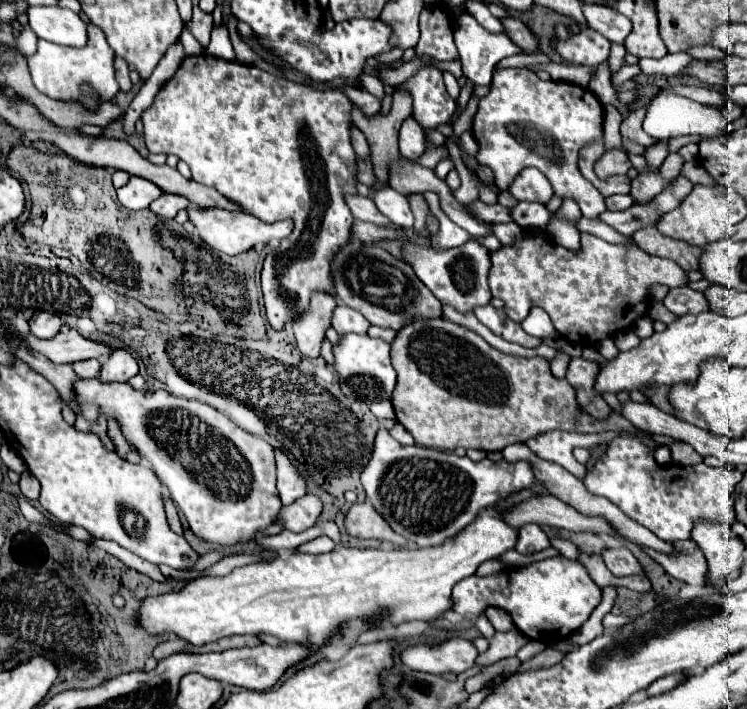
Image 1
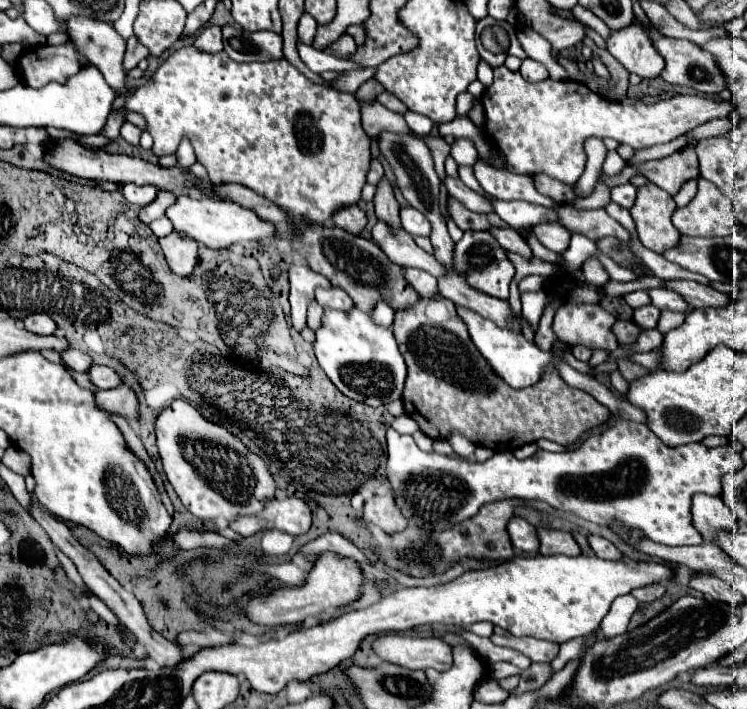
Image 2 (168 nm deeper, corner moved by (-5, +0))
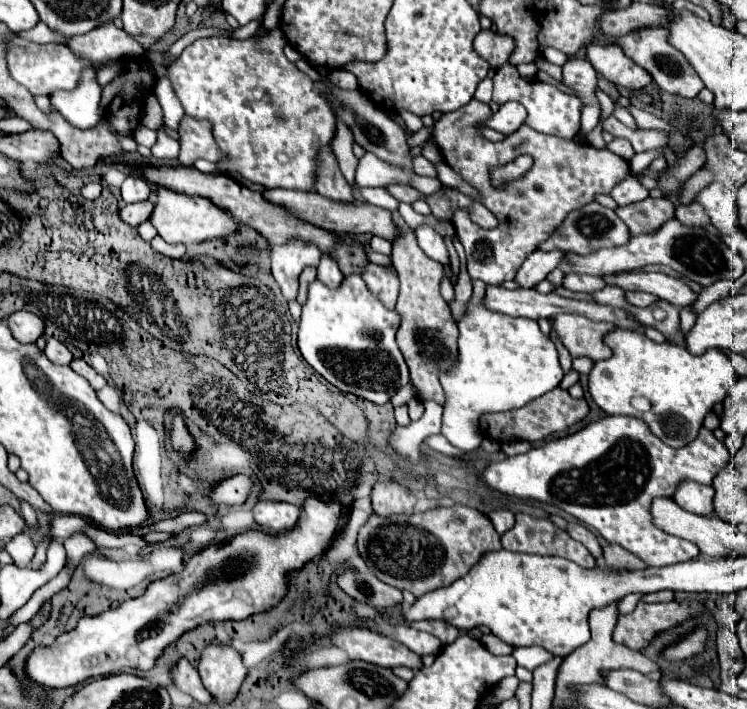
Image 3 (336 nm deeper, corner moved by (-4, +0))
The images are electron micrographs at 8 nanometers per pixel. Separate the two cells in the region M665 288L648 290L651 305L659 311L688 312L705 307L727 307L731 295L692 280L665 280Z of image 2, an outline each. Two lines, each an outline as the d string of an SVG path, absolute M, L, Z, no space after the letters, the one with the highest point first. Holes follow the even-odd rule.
M665 280L664 287L683 297L692 309L727 307L730 304L731 295L692 280Z
M654 288L648 290L651 305L656 306L659 311L670 310L674 312L688 312L692 308L689 307L686 300L671 290L665 288Z

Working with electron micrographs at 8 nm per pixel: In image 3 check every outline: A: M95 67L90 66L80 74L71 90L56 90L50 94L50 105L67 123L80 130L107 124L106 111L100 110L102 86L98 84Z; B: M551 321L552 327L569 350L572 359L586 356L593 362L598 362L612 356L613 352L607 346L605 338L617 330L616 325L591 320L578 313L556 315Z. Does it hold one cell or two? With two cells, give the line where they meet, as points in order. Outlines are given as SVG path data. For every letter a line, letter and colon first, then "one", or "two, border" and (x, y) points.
A: one
B: one

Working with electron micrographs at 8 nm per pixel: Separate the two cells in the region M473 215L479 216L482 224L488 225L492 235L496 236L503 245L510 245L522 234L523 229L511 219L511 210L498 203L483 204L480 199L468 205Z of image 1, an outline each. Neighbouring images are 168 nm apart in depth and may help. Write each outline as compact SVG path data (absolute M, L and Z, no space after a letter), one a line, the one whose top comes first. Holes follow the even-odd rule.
M478 199L471 202L468 207L471 209L473 215L479 216L479 219L484 220L484 222L487 222L487 224L507 224L514 222L514 220L511 219L511 210L501 206L498 203L487 205L483 204L482 201Z
M480 220L482 224L488 225L489 229L492 230L492 235L496 236L500 243L503 245L510 245L517 239L517 236L522 234L523 229L518 227L515 222L503 224L503 223L489 223Z

